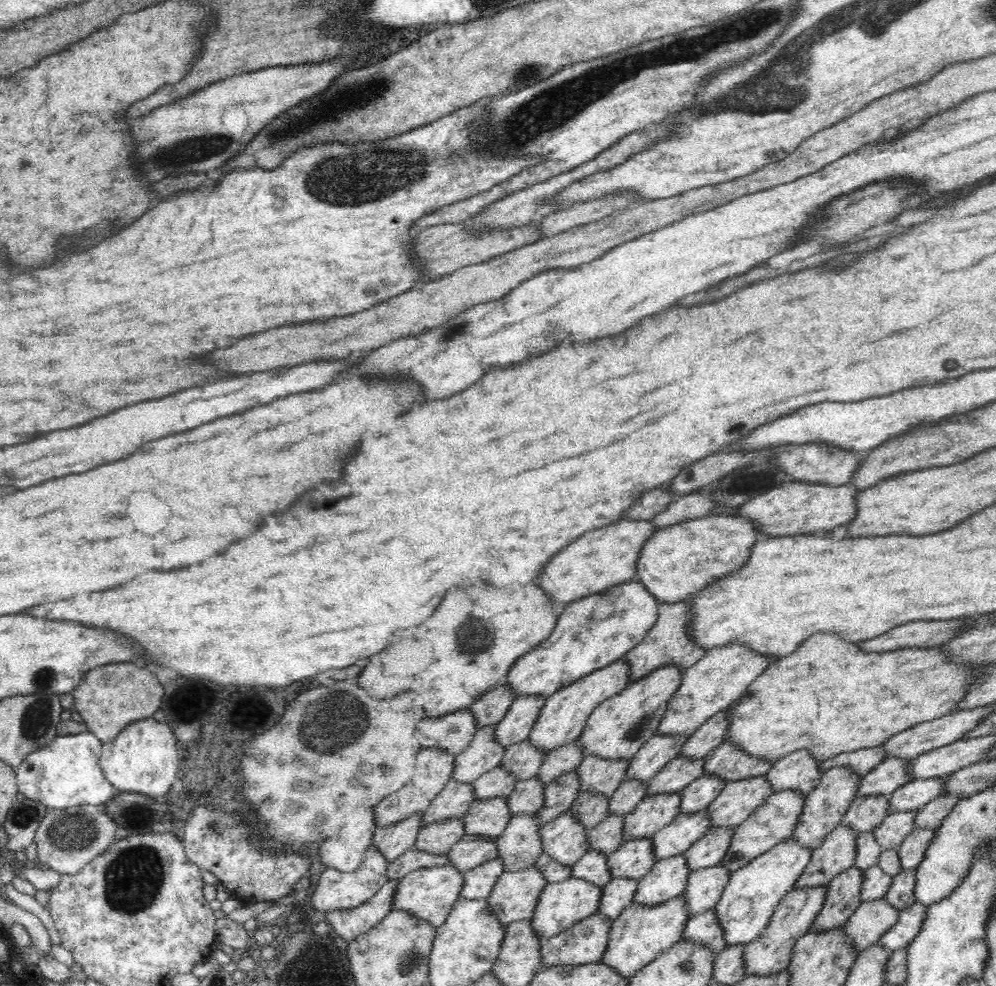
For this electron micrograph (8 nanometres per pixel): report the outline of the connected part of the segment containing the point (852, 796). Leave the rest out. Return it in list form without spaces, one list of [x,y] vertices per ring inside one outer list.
[[[836,767],[823,772],[818,786],[815,786],[806,794],[804,808],[802,808],[802,814],[798,816],[798,824],[792,832],[792,839],[802,843],[804,847],[818,848],[824,842],[826,836],[841,824],[850,804],[858,797],[858,784],[862,782],[862,779],[863,776],[854,774],[851,768]]]

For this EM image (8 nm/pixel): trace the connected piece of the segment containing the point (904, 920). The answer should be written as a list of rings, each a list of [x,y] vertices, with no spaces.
[[[918,902],[900,910],[898,922],[878,938],[878,945],[882,945],[889,952],[906,948],[918,936],[926,918],[926,910],[928,905]]]

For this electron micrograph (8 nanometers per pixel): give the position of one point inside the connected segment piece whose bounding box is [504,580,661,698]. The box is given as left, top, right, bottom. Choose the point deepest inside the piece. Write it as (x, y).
(582, 642)

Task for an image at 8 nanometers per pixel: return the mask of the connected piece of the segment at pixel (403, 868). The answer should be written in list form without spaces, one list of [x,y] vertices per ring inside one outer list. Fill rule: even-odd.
[[[415,846],[403,852],[396,860],[389,862],[386,870],[388,880],[399,881],[413,870],[419,868],[432,868],[433,866],[444,866],[448,864],[447,853],[438,855],[418,850]]]

